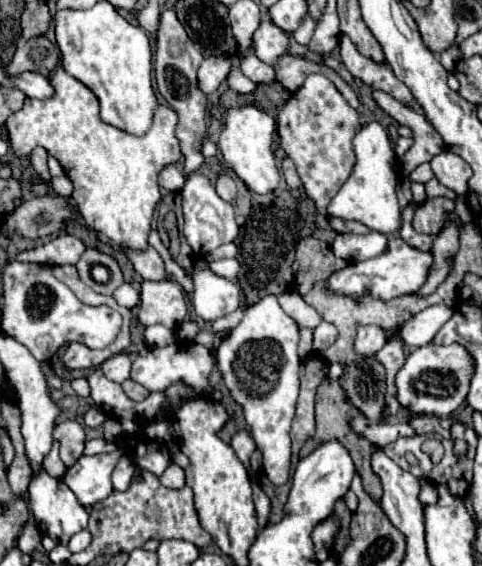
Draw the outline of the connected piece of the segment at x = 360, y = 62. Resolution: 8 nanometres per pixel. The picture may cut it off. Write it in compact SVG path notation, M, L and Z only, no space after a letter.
M345 34L341 36L341 58L343 58L343 64L347 66L347 70L355 78L363 80L373 90L383 90L383 92L391 94L393 98L413 106L415 100L413 100L409 88L395 78L393 70L383 62L373 62L373 58L365 58L357 50L357 46L353 46L351 38Z

